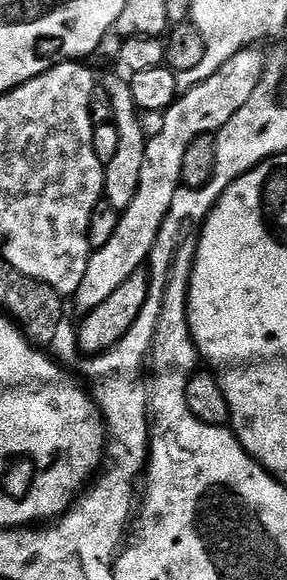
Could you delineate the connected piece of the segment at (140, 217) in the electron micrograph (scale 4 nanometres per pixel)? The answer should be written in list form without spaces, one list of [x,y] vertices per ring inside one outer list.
[[[248,46],[236,53],[236,57],[222,61],[207,79],[200,80],[187,91],[185,88],[178,100],[161,116],[162,124],[158,132],[155,135],[153,132],[146,140],[144,165],[140,169],[140,189],[136,189],[132,205],[121,212],[116,233],[109,239],[108,245],[91,254],[84,281],[80,281],[80,289],[76,289],[72,297],[72,303],[79,307],[79,312],[91,311],[96,309],[96,305],[108,301],[113,291],[124,285],[132,273],[143,270],[144,264],[154,255],[156,237],[172,209],[172,197],[176,197],[182,182],[180,165],[188,145],[192,145],[196,137],[214,135],[221,127],[228,125],[228,121],[232,121],[232,117],[236,117],[236,113],[248,105],[256,85],[262,80],[264,62],[254,51],[257,50],[253,46]]]

